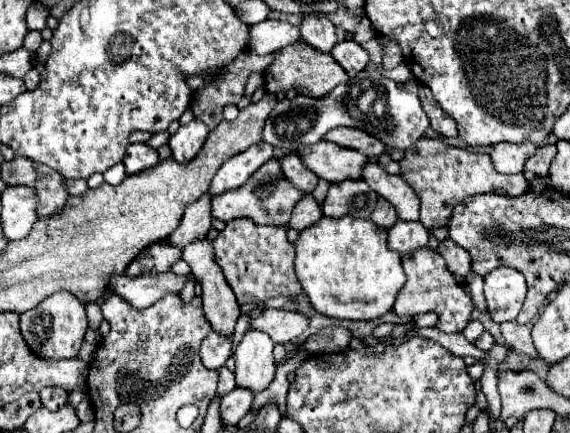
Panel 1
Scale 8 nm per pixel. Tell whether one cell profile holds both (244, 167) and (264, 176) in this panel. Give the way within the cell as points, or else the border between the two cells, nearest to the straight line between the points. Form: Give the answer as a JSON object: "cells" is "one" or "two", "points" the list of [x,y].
{"cells":"two","points":[[212,196],[241,187],[259,167],[264,166],[265,163],[268,163],[275,157]]}

